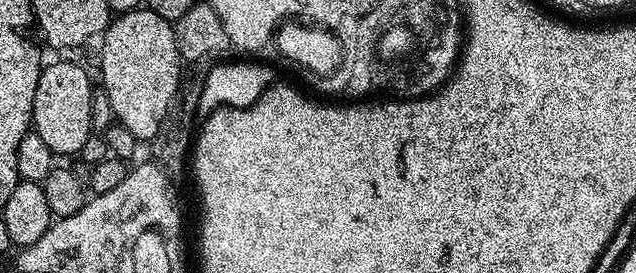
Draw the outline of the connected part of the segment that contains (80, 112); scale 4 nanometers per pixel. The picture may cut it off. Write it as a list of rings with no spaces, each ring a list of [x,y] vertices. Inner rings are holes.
[[[58,60],[55,64],[47,63],[40,74],[40,82],[36,86],[34,99],[34,118],[32,131],[47,144],[55,157],[77,157],[81,146],[91,134],[92,98],[96,84],[90,81],[90,76],[78,64],[70,60]]]

